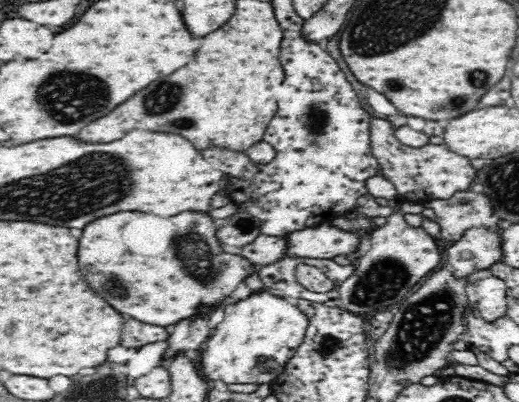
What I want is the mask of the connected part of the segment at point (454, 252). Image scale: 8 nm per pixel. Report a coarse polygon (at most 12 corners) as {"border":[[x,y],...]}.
{"border":[[499,216],[468,229],[447,249],[454,279],[500,262]]}

